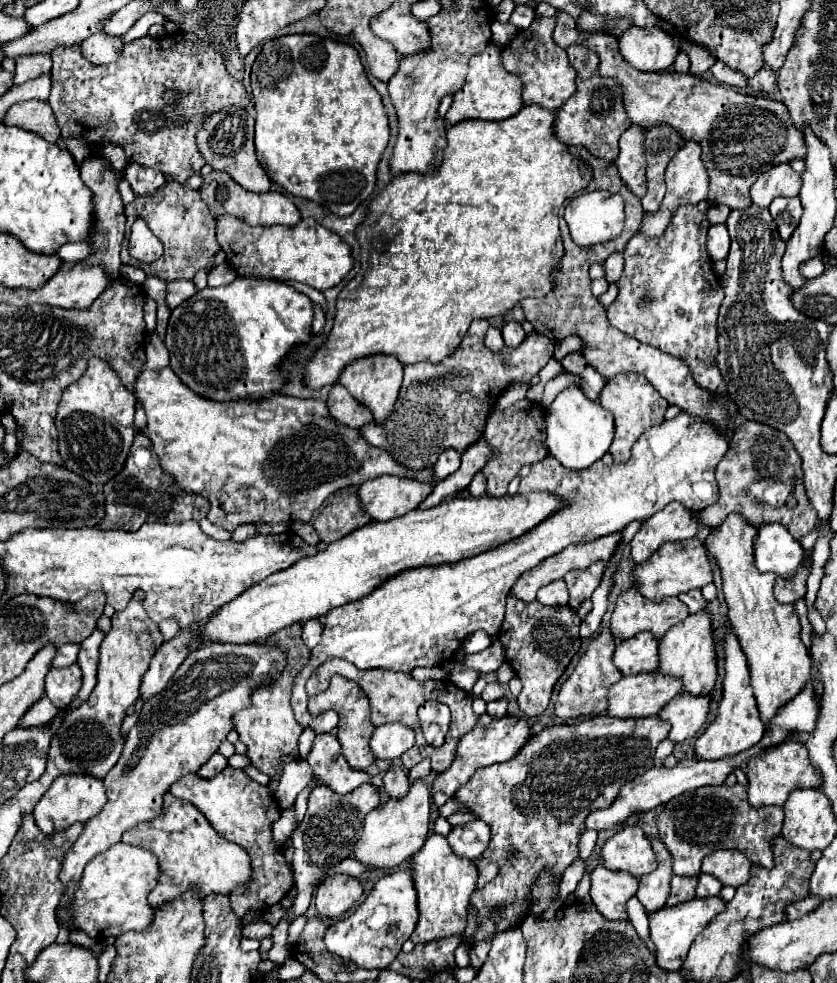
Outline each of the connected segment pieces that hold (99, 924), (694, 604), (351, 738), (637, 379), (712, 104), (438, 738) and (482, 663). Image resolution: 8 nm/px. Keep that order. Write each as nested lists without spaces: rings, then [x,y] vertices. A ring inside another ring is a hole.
[[[118,842],[86,864],[80,886],[74,900],[66,906],[66,912],[70,914],[72,924],[94,940],[108,936],[116,938],[128,930],[142,932],[152,924],[152,908],[146,898],[156,886],[158,874],[158,860],[152,852]]]
[[[690,590],[686,594],[680,594],[678,598],[688,606],[690,612],[700,612],[706,606],[706,600],[704,600],[704,596],[702,596],[700,590]]]
[[[332,676],[330,688],[326,692],[310,698],[310,702],[308,702],[308,712],[312,716],[320,716],[326,710],[336,710],[338,712],[340,720],[338,720],[336,738],[342,744],[342,752],[344,752],[348,764],[354,770],[366,770],[374,762],[374,756],[372,756],[372,752],[368,748],[368,740],[370,740],[370,734],[372,734],[374,726],[370,722],[370,704],[368,704],[368,698],[364,696],[364,690],[356,682],[352,682],[348,678]]]
[[[620,374],[606,382],[606,386],[600,392],[598,400],[606,410],[614,416],[614,440],[610,444],[610,454],[616,464],[626,464],[630,458],[630,448],[638,440],[640,434],[644,434],[648,428],[664,422],[664,412],[668,408],[668,402],[656,392],[656,388],[642,376],[642,374]]]
[[[558,10],[555,17],[554,42],[563,49],[582,44],[598,54],[600,76],[614,78],[618,82],[626,114],[634,124],[640,124],[642,128],[668,124],[680,132],[684,140],[694,140],[702,146],[702,162],[710,178],[708,200],[714,204],[724,204],[732,210],[748,208],[752,204],[748,190],[756,182],[760,170],[806,156],[804,136],[792,124],[792,118],[782,102],[746,96],[734,88],[710,84],[694,74],[640,72],[620,60],[618,40],[610,34],[592,34],[590,38],[582,38],[569,14]]]
[[[426,702],[418,708],[420,728],[430,746],[444,744],[444,736],[448,730],[448,718],[450,718],[450,710],[442,706],[440,702]]]
[[[494,642],[492,646],[488,646],[478,654],[466,654],[460,664],[464,668],[472,668],[486,674],[486,672],[496,672],[502,662],[504,662],[504,648],[500,642]]]

